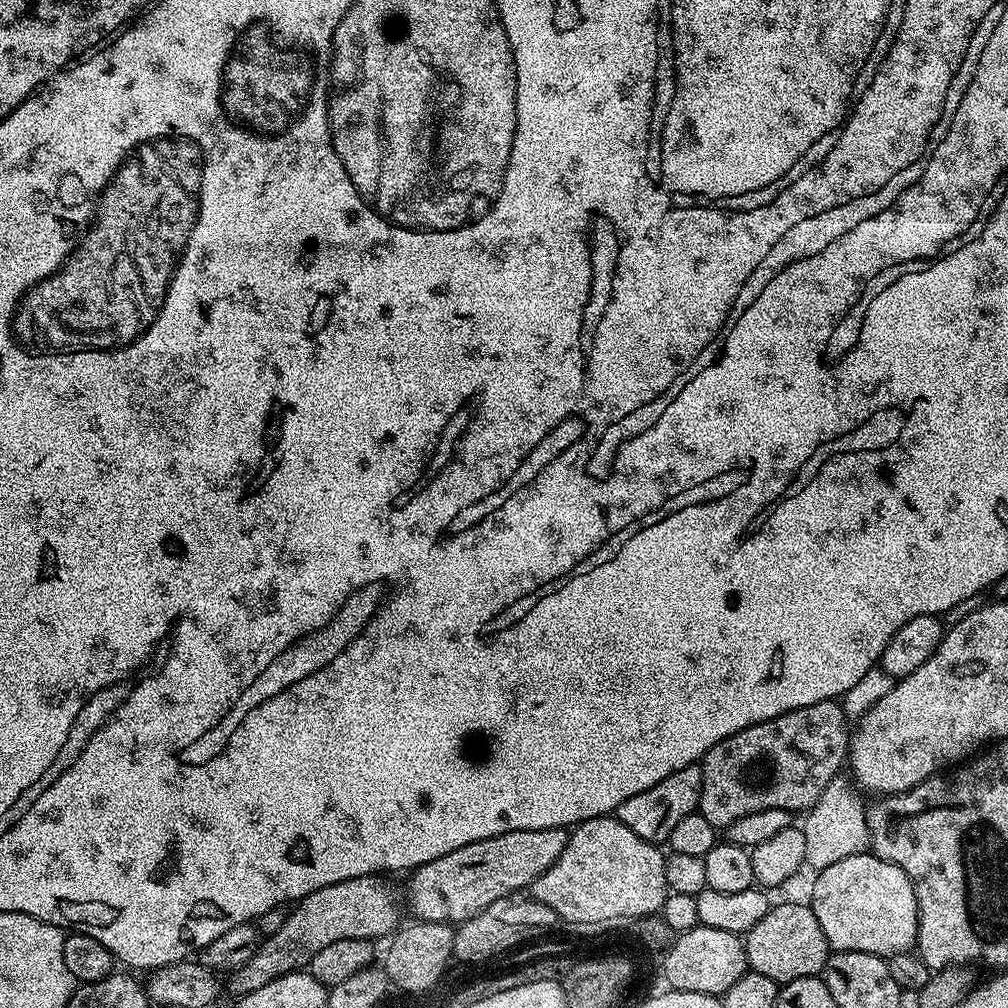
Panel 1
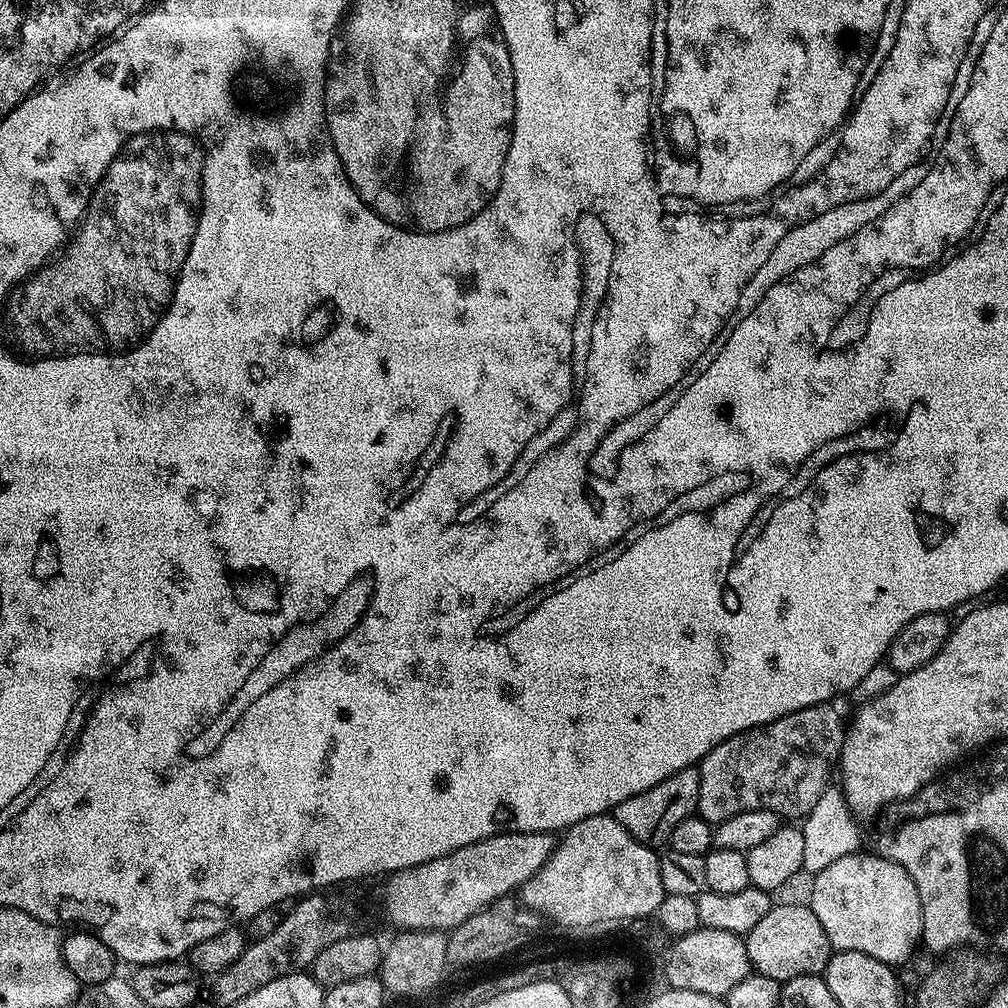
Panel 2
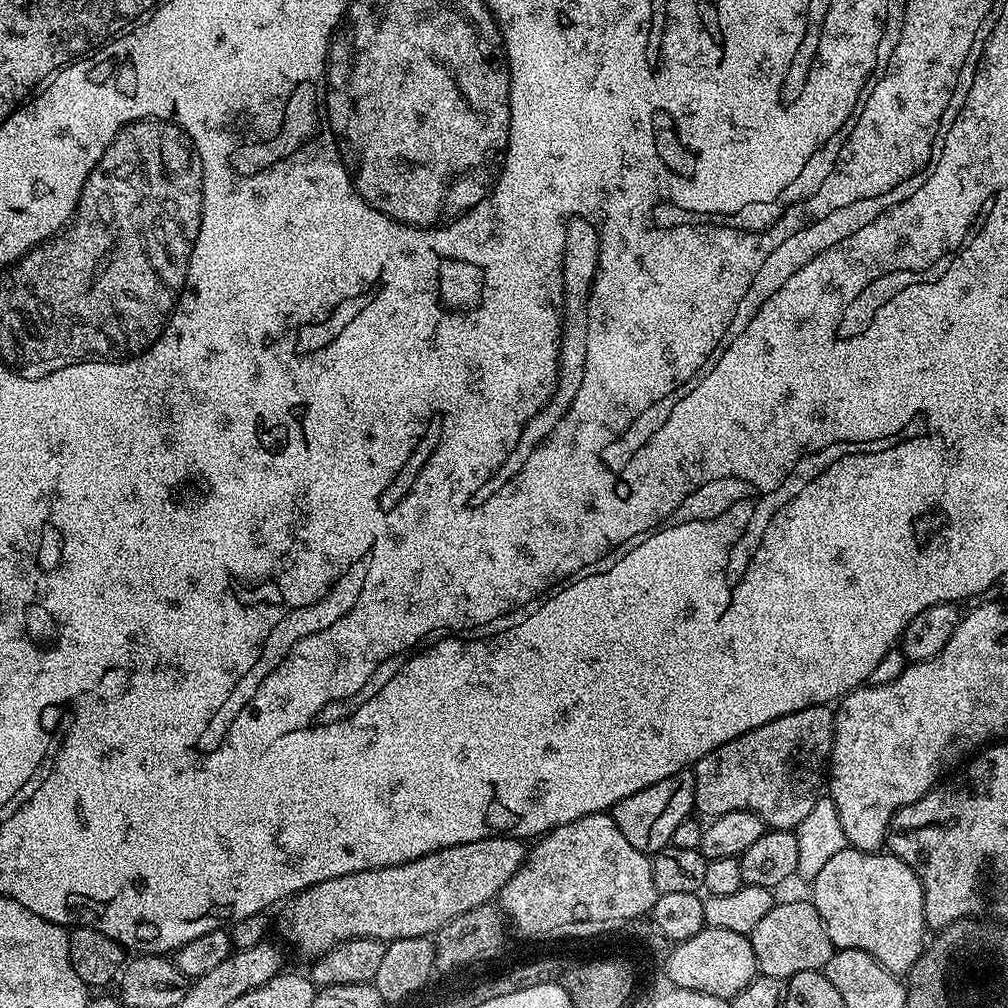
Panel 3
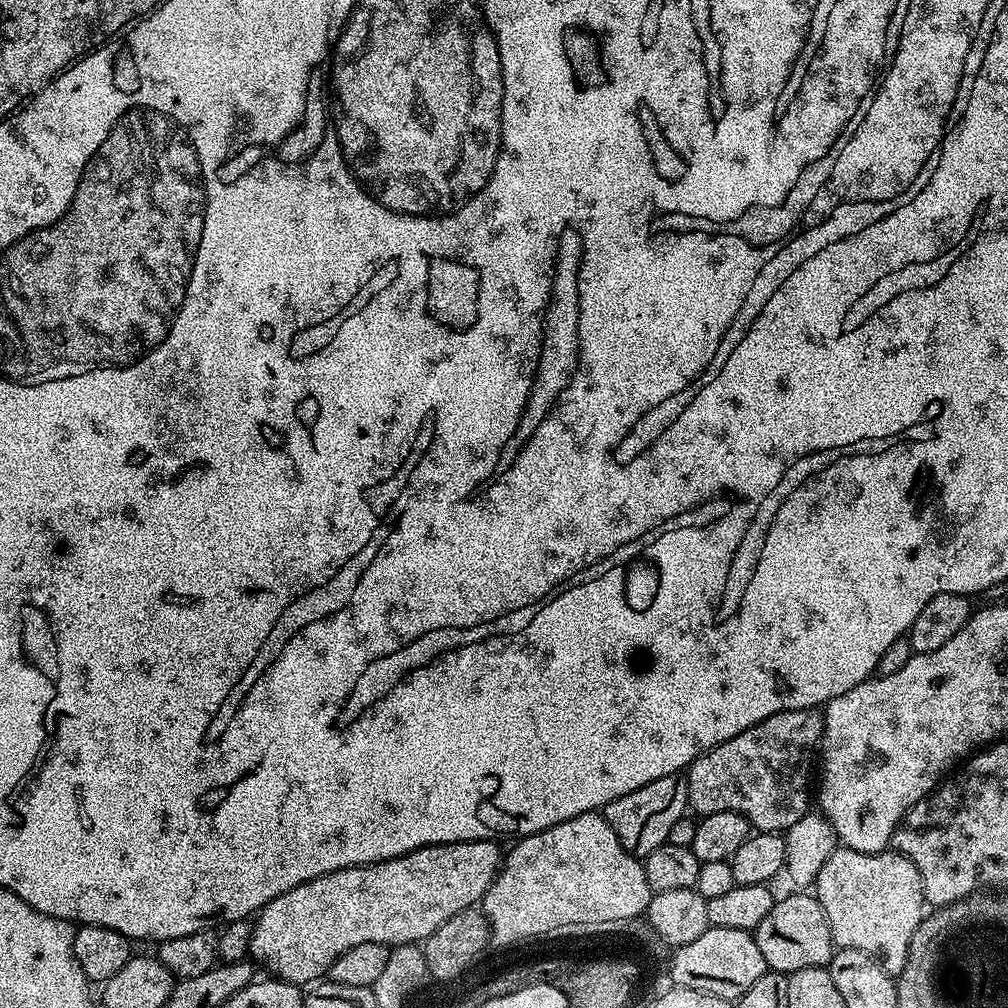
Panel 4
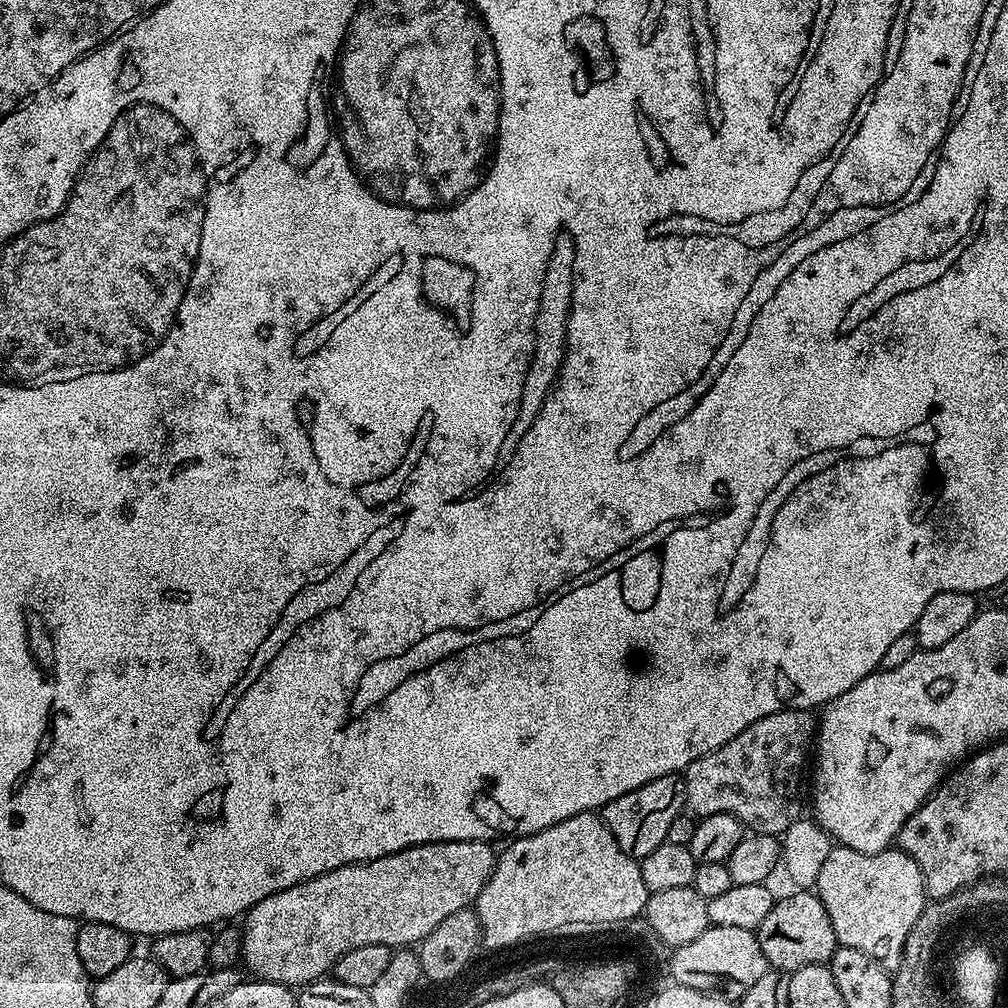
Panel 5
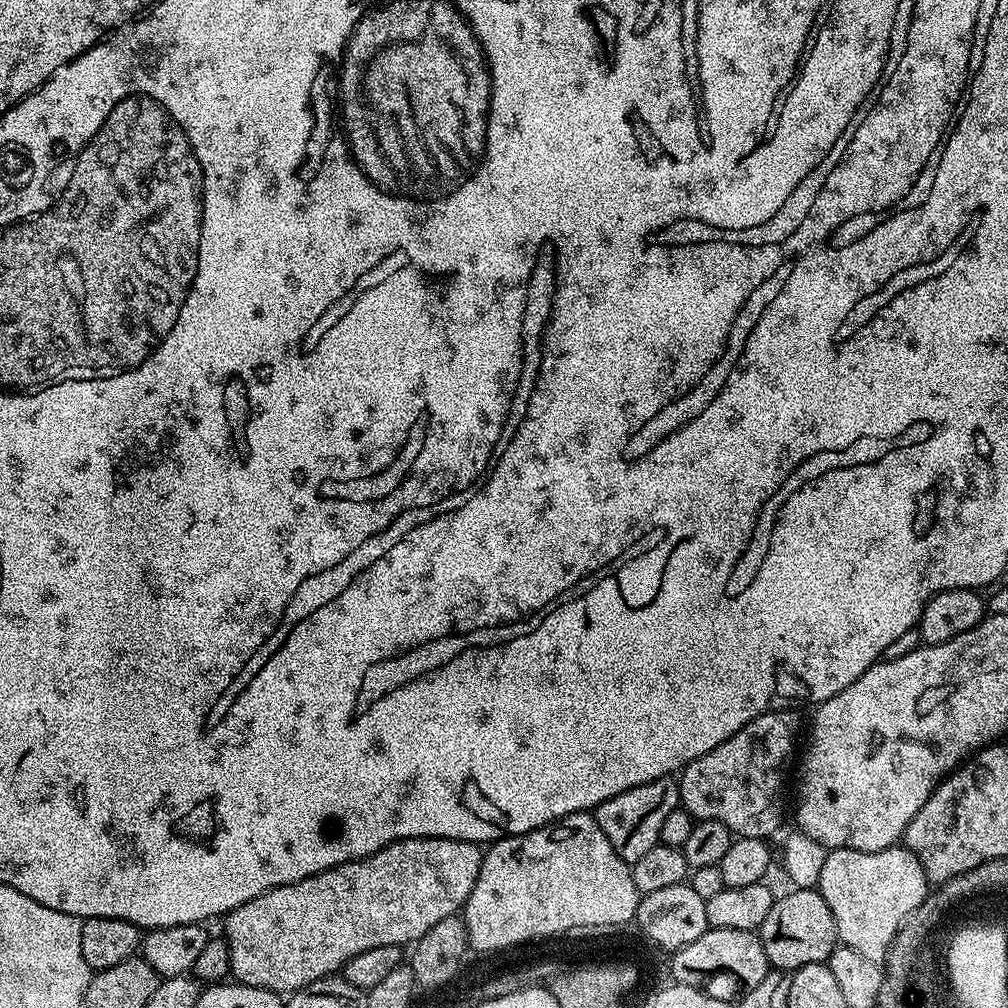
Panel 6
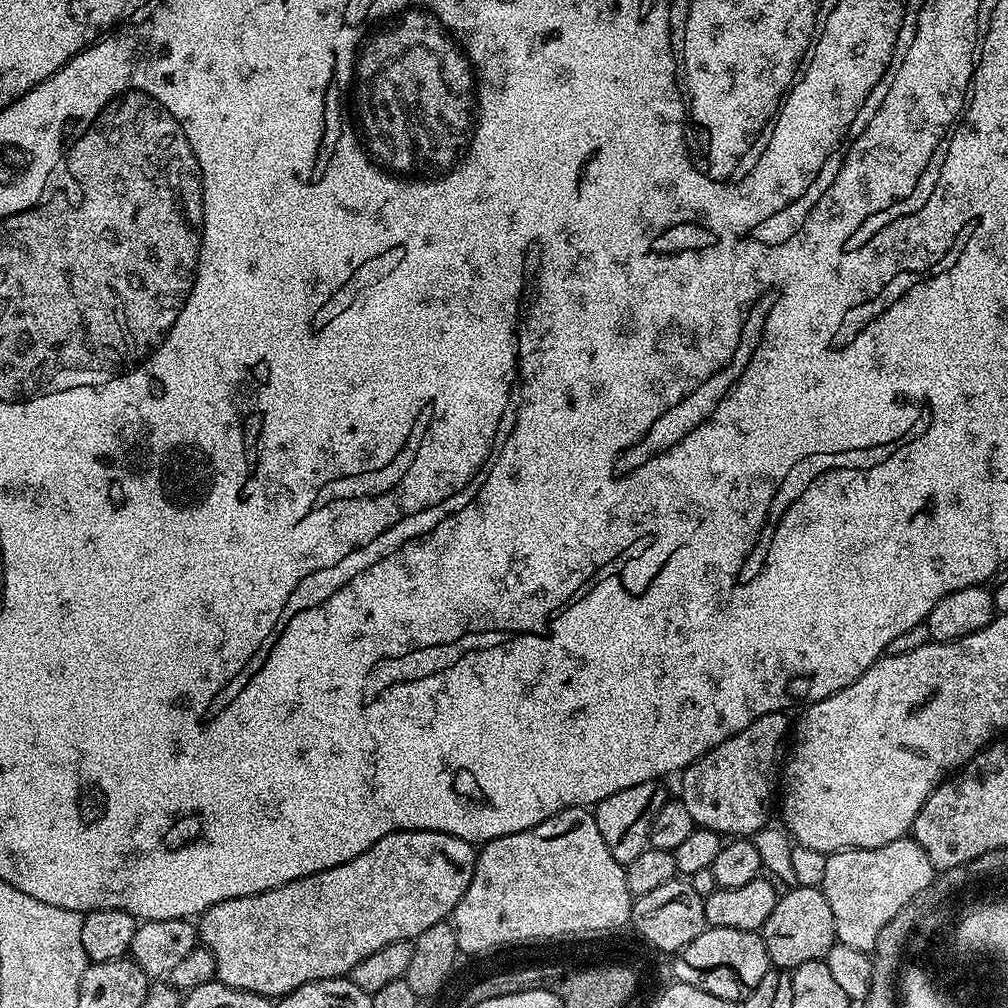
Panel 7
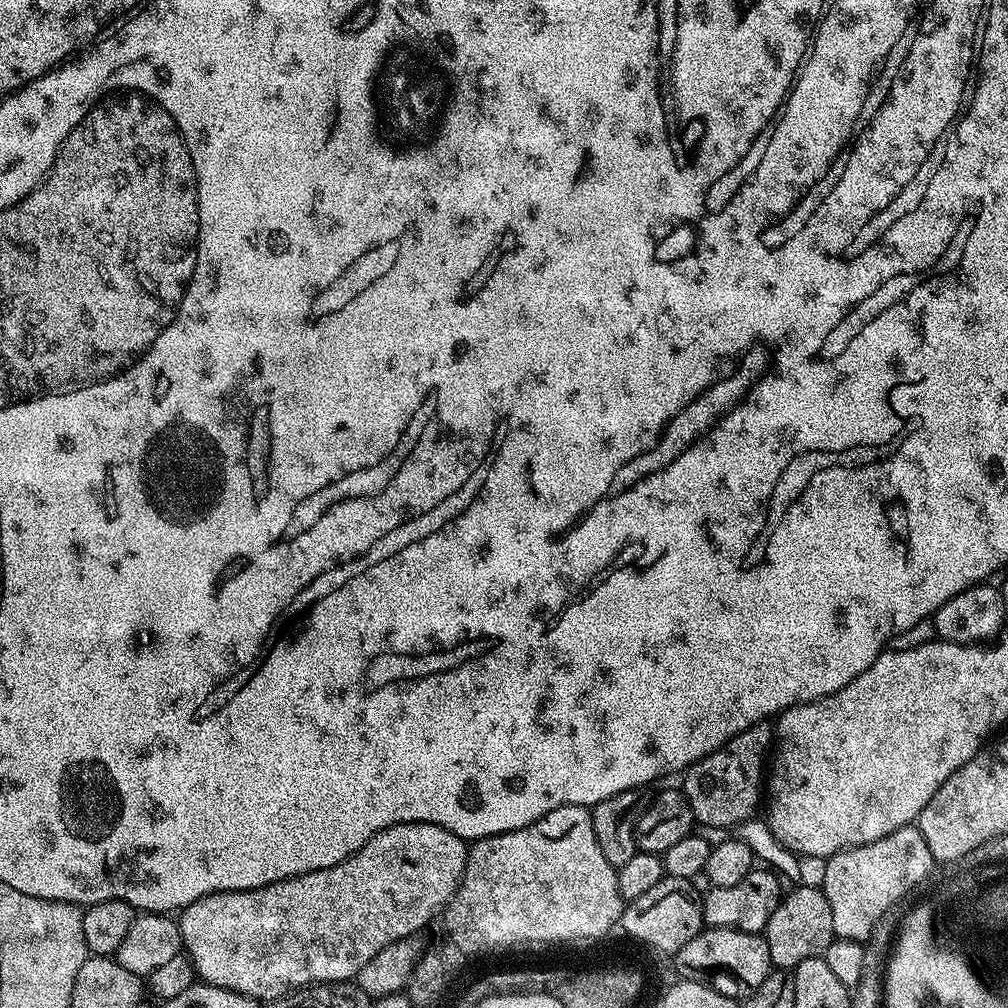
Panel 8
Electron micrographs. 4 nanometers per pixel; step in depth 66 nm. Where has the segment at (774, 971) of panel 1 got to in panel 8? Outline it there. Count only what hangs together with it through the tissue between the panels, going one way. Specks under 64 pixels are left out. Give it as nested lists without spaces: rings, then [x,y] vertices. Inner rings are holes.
[[[803,886],[793,887],[791,891],[781,899],[774,914],[770,914],[770,922],[762,933],[766,946],[770,946],[772,963],[780,970],[795,970],[798,962],[823,956],[830,942],[837,939],[834,914],[830,914],[830,902],[826,902],[823,891]]]

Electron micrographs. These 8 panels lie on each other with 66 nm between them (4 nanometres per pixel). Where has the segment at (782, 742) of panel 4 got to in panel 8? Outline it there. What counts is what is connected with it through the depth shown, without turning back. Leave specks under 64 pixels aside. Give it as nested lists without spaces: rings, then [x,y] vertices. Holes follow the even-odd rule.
[[[763,720],[742,730],[742,734],[730,738],[730,742],[702,757],[683,773],[682,791],[690,802],[692,819],[697,825],[735,829],[757,815],[756,807],[759,804],[761,807],[762,789],[766,784],[766,761],[773,744],[773,725]]]

